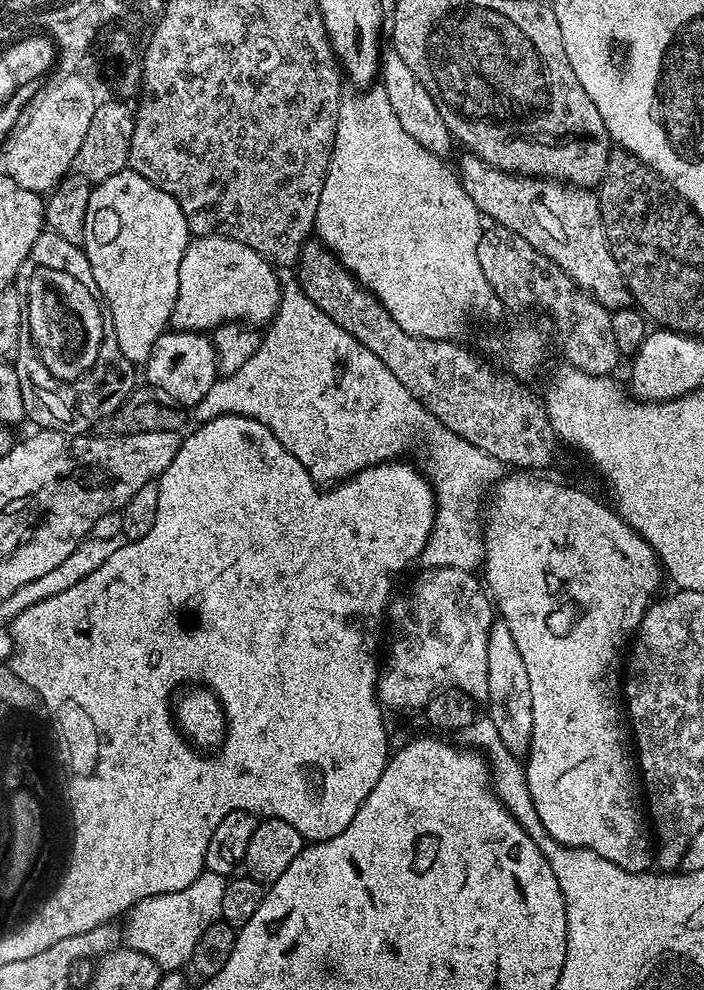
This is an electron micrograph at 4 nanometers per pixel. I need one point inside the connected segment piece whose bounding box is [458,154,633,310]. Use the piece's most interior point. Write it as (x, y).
(564, 222)

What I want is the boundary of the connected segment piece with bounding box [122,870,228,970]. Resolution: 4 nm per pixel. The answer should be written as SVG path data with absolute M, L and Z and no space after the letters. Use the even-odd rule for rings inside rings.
M205 870L186 886L186 890L142 898L142 902L128 909L123 917L123 943L138 950L138 954L146 954L146 958L154 958L162 970L183 969L192 959L194 945L202 938L202 930L220 920L222 893L227 885L225 877Z

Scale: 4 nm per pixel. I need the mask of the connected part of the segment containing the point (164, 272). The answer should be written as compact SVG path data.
M125 170L114 174L110 178L106 178L92 188L92 193L86 206L86 226L84 227L84 239L82 241L82 256L85 261L88 259L88 268L92 271L90 280L94 285L95 291L99 293L103 303L108 305L110 314L113 315L114 332L117 335L117 348L120 348L122 354L135 366L147 364L150 358L150 350L154 350L154 342L158 342L158 338L169 327L172 311L174 310L174 302L178 298L178 270L182 266L182 254L188 248L189 239L188 223L178 206L178 202L174 202L174 198L170 198L170 194L166 194L158 186L146 182L146 178L142 178L142 174Z

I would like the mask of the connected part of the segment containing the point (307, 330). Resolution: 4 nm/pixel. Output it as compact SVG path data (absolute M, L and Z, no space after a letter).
M295 271L283 273L280 305L268 330L268 333L263 333L258 354L254 354L254 358L247 360L240 369L234 370L234 374L217 378L202 402L194 405L197 421L213 420L219 416L245 416L262 422L262 426L266 426L270 434L274 434L274 438L278 438L278 442L282 442L282 446L286 446L286 450L302 462L306 474L310 474L318 486L335 486L355 472L395 461L403 457L400 456L403 452L416 448L418 467L428 477L428 483L436 494L436 517L430 538L420 555L419 567L424 570L453 568L467 572L479 569L484 558L484 538L478 524L476 528L476 507L480 504L480 487L487 480L495 481L501 475L500 460L478 450L478 446L442 426L442 422L438 422L438 418L425 410L424 404L418 402L418 398L414 398L414 394L410 394L398 378L394 378L378 354L342 330L334 318L328 318L310 300L296 279Z

